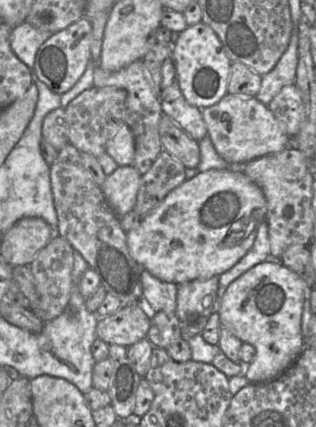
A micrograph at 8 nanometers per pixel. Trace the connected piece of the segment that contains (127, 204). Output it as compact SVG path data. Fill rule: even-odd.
M133 165L118 166L106 176L101 190L108 205L118 217L134 209L141 176Z

